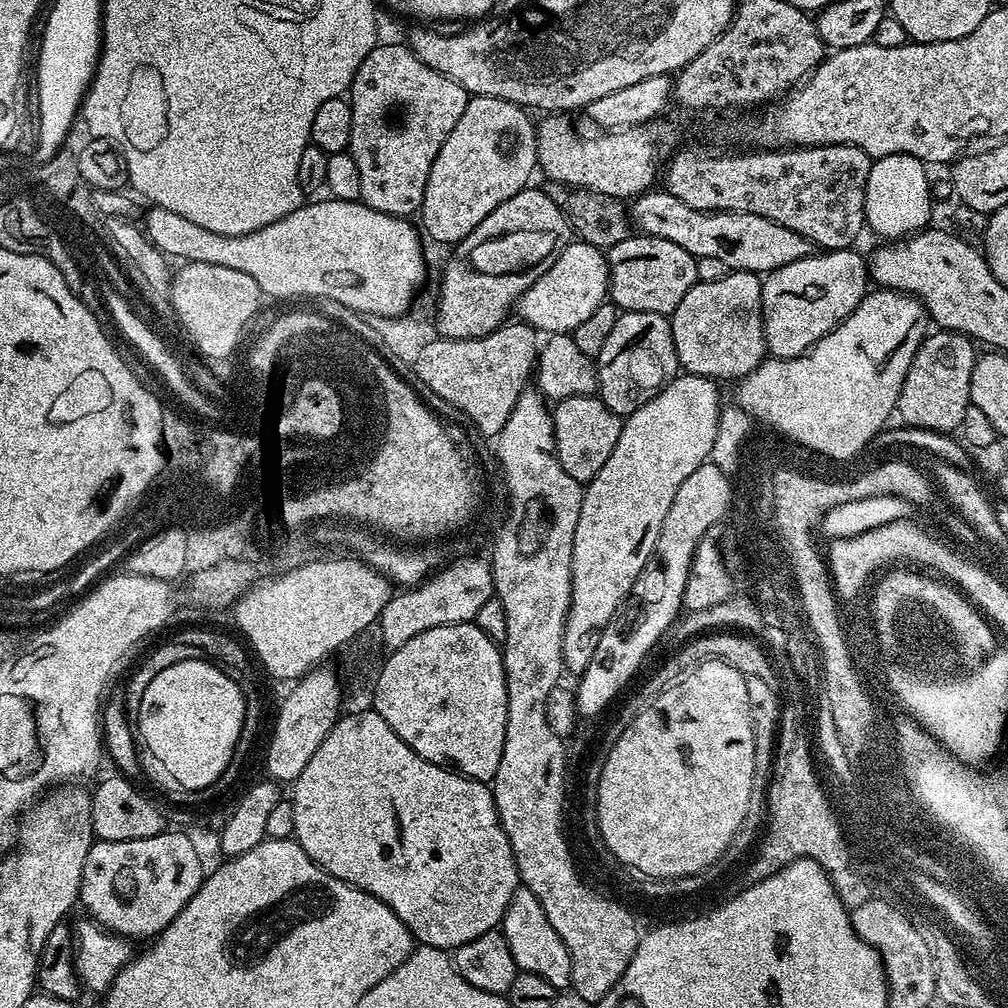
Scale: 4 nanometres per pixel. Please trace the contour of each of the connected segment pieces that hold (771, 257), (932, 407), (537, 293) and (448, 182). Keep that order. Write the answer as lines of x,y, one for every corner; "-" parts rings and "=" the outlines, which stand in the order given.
649,190
635,197
630,204
630,220
636,224
645,236
666,238
670,242
678,242
682,250
686,250
697,258
718,258
726,262
733,272
754,272
767,274
774,270
782,270
782,266
790,266
790,262
813,255
814,245
811,240
802,238
794,230
786,226
778,226
778,222
770,222
770,218
762,218
758,214
745,212
703,212
686,206
686,202
678,202
667,190
=
936,330
925,336
914,354
914,362
910,362
910,370
906,370
906,382
902,382
900,397
896,403
896,412
904,419
901,421
907,427
924,428
941,434
952,434
950,432
955,433
959,429
970,403
970,378
978,359
975,347
977,345
962,332
=
569,242
562,250
562,254
558,254
554,266
550,266
550,270
546,270
546,274
542,274
542,278
538,278
538,282
534,282
534,286
530,286
530,290
526,290
520,297
518,301
519,319
544,334
571,334
575,328
582,326
582,322
586,322
586,318
590,318
590,314
594,314
594,310
598,310
598,306
605,304
607,296
607,255
593,245
=
472,96
468,101
468,105
466,106
466,110
462,110
462,118
458,118
458,126
454,126
454,130
450,130
450,138
446,138
446,142
442,142
442,150
438,150
438,158
434,158
434,166
430,166
430,178
426,178
426,194
422,198
422,206
420,207
420,211
418,213
418,219
424,223
423,231
426,233
428,231
428,236
432,240
437,240
440,244
448,244
447,246
455,246
460,243
461,240
465,240
470,234
470,230
474,230
478,226
478,222
482,222
482,218
486,218
486,214
490,214
490,210
494,210
498,206
502,206
502,202
506,202
506,198
510,198
514,194
518,194
522,189
529,187
530,181
528,180
532,176
532,171
535,173
537,171
538,165
536,163
536,130
537,125
532,124
532,120
527,111
521,108
519,104
515,104
514,102
506,102
502,98
490,98
489,96

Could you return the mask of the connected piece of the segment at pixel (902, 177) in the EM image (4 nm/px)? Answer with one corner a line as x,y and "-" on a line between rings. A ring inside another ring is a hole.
890,154
875,157
870,166
870,174
866,178
864,191
864,223
867,231
877,232
884,242
905,239
917,232
923,232
929,227
928,219
932,216
932,188
928,185
928,172
923,160
910,154

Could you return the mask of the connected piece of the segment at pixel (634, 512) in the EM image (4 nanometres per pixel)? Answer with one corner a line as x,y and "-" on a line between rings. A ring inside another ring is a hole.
680,374
669,380
650,402
634,410
634,414
621,423
614,454
606,458
606,466
598,470
596,477
587,481
582,514
578,514
578,526
574,530
572,604
564,623
564,667
569,673
581,674
586,670
596,649
597,636
616,615
638,574
642,574
646,562
654,555
662,522
666,522
666,510
670,510
678,486
709,459
722,409
720,392
716,388
719,388
717,381
706,376

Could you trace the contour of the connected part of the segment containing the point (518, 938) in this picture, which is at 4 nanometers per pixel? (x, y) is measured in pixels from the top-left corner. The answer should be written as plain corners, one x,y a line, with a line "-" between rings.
517,888
514,898
510,898
510,906
504,915
502,931
506,938
506,946
510,946
510,954
514,954
517,969
530,974
538,974
538,978
546,978
550,986
557,990
568,990
572,987
572,963
570,950
566,950
566,942
558,938
558,930
550,926
550,918
546,918
546,910
542,910
542,902
529,888

